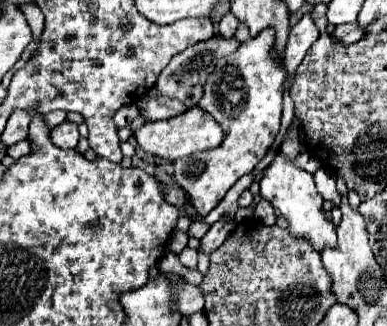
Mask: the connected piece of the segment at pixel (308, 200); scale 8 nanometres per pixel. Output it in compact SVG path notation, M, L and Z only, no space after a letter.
M276 155L276 159L264 169L264 177L260 181L260 195L282 213L282 217L288 221L288 231L298 237L306 237L314 245L314 249L322 251L326 245L336 245L336 229L322 213L324 199L316 191L314 175L300 169L296 165L296 159Z

